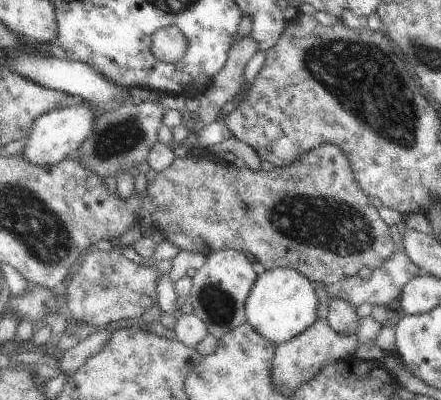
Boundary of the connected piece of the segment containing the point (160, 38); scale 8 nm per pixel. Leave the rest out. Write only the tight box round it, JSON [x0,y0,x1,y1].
[151,26,186,65]

